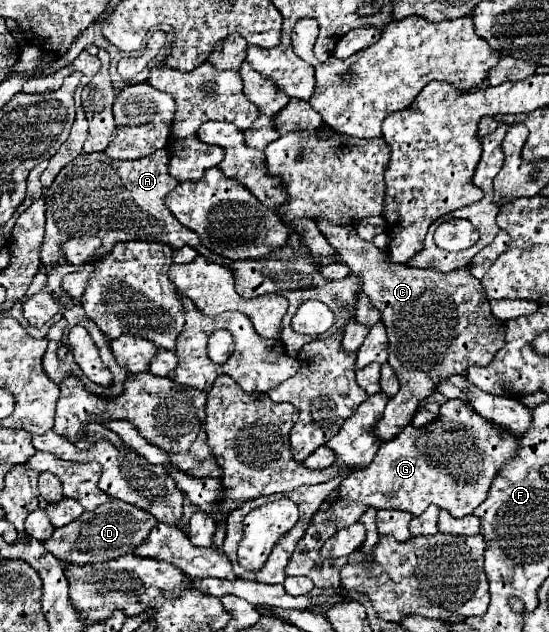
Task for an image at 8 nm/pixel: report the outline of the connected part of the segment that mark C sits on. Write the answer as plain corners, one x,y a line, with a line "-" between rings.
316,218
318,228
340,254
342,262
362,278
366,292
382,314
390,338
388,362
400,378
400,392
390,398
382,420
376,424
380,440
392,440
414,418
414,410
436,392
438,384
454,374
466,374
470,366
488,366
494,354
506,344
504,324
494,318
480,280
468,268
438,274
428,268
412,268
384,260
382,250
358,238
354,226
336,226

